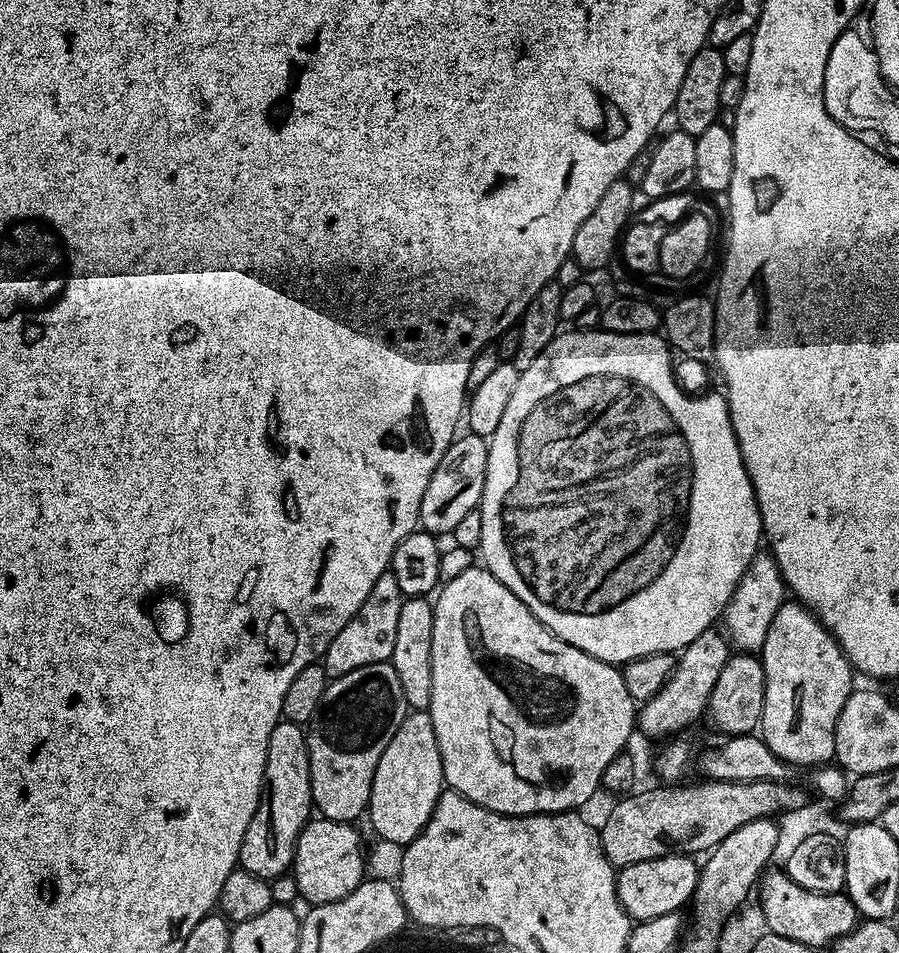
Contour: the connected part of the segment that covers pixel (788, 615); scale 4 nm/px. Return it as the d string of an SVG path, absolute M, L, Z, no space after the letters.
M786 602L780 607L778 614L774 614L774 622L770 622L770 630L766 630L762 659L766 674L766 694L758 728L766 746L789 766L827 765L836 755L834 734L838 726L838 714L842 714L846 706L846 698L854 690L854 683L852 684L854 669L844 657L839 642L803 604Z

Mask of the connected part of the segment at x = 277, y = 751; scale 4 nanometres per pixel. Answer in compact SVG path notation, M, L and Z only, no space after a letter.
M281 719L280 723L274 726L274 730L270 730L260 805L256 808L254 818L250 818L250 826L242 842L239 867L245 872L265 878L280 876L289 871L300 831L313 812L308 738L305 729L301 725Z

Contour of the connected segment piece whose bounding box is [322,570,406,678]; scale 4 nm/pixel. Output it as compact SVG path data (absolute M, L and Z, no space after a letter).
M391 570L382 573L378 582L370 586L370 594L366 594L366 602L358 606L358 614L338 630L334 642L325 650L322 663L324 673L330 678L350 674L350 670L358 670L358 666L370 666L374 662L391 661L394 654L394 637L398 634L398 614L402 614L402 606L406 597L398 590L398 578L394 578Z

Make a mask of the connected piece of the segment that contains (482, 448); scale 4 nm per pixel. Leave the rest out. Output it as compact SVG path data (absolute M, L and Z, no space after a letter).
M471 434L457 435L446 454L442 454L442 462L438 462L430 486L426 486L426 494L422 494L419 527L433 534L450 534L465 514L477 511L486 482L487 465L488 440Z

